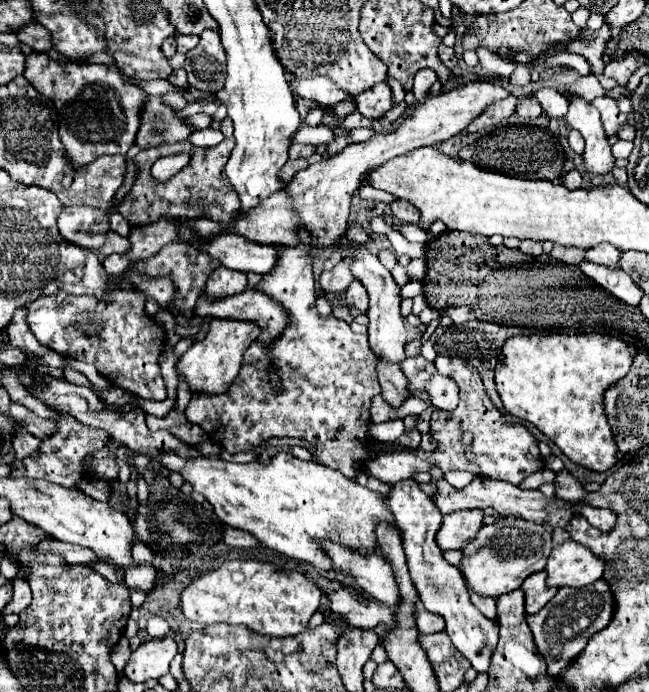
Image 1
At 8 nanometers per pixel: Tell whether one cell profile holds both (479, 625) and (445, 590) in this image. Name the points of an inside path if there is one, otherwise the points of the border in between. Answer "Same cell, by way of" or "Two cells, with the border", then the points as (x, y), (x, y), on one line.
Same cell, by way of (473, 617), (457, 607)

